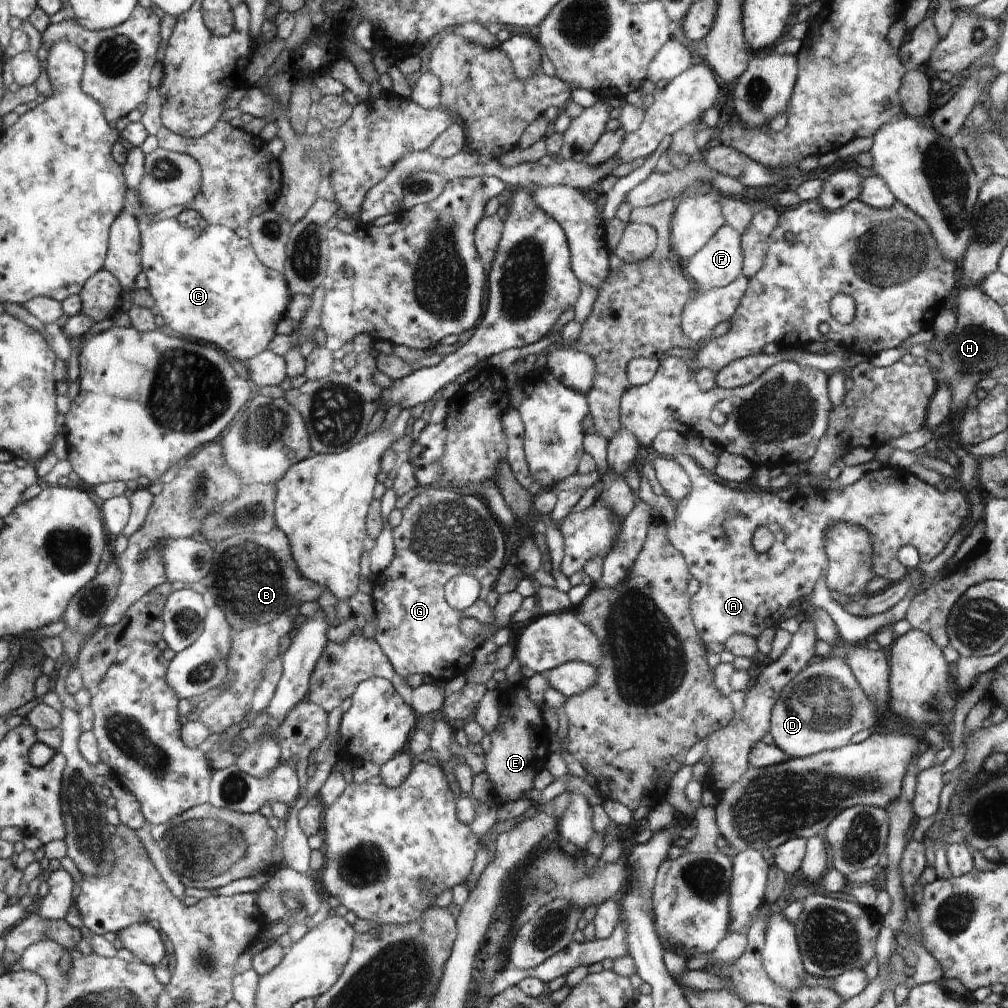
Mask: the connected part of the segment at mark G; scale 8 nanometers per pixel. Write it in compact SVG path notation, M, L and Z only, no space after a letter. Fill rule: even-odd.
M424 487L424 492L414 496L410 503L401 510L402 522L392 527L392 538L395 544L395 556L392 563L375 580L372 602L375 620L378 623L374 639L382 648L384 655L396 674L407 678L411 674L426 675L436 681L449 681L468 670L474 660L474 650L478 644L492 639L498 630L494 610L486 604L488 593L492 591L494 582L500 576L500 568L504 562L504 532L498 526L496 518L478 496L467 492L448 488ZM458 574L470 574L480 582L481 592L477 603L468 609L450 608L444 598L446 582ZM464 618L476 618L484 632L478 638L468 638L460 632L460 622Z

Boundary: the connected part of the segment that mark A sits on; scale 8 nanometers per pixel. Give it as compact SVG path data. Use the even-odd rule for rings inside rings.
M674 454L671 458L687 473L691 490L682 502L675 504L676 512L674 520L667 527L667 538L683 555L691 577L700 582L700 590L691 596L688 608L694 627L704 644L725 644L732 634L746 634L757 639L765 628L777 628L792 602L810 595L816 580L820 576L826 576L826 534L834 522L850 522L868 530L874 550L874 554L871 554L872 572L874 576L886 578L888 585L891 585L905 579L910 572L897 558L897 552L902 547L913 546L920 554L920 561L928 563L942 553L971 516L970 502L956 488L939 492L935 486L922 482L909 469L901 470L888 463L869 467L864 476L850 486L830 490L830 502L822 492L785 502L771 490L736 490L714 482L688 454ZM760 527L768 528L774 534L772 548L762 553L756 552L752 547L753 533Z

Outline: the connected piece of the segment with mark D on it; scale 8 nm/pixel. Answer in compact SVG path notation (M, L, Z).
M831 655L802 668L780 692L774 704L769 732L786 756L810 757L832 751L851 742L852 736L874 726L880 710L860 688L846 662Z

